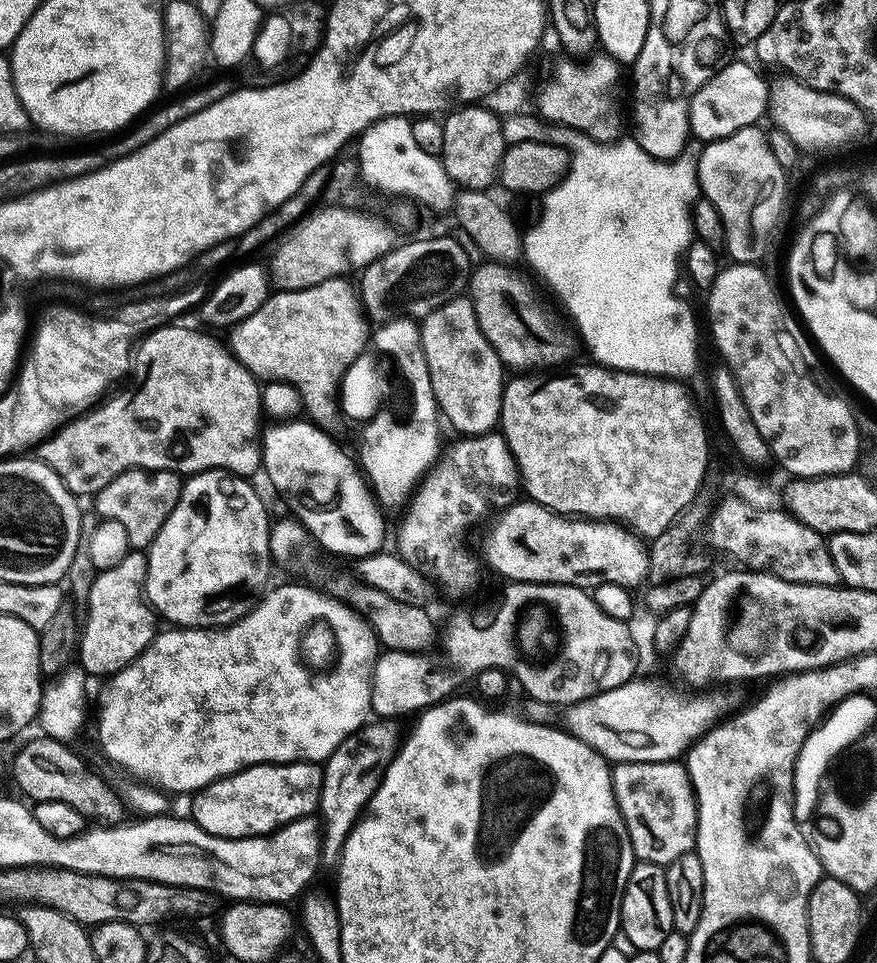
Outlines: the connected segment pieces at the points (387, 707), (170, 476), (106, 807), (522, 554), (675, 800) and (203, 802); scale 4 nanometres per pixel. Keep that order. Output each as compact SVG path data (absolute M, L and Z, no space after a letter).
M388 650L377 659L372 675L372 711L377 717L404 718L407 712L415 713L417 710L431 708L433 704L449 699L451 678L432 668L428 658L419 652Z
M132 468L129 472L118 474L114 482L96 493L97 517L100 520L113 520L126 529L126 538L130 538L130 549L144 550L162 530L166 518L174 510L180 497L182 480L174 472L158 472L147 468Z
M43 734L37 737L37 740L22 745L12 760L12 776L29 801L36 804L66 802L66 806L74 806L74 810L78 810L85 821L100 826L125 823L126 804L121 793L119 796L102 777L88 772L83 758L78 753L71 752L68 749L71 747L65 741L51 740Z
M524 498L499 513L492 526L492 533L488 536L488 562L498 575L505 576L505 581L521 584L571 582L576 588L587 589L589 584L584 576L600 576L596 578L605 584L620 584L623 588L632 590L635 589L635 584L648 580L648 548L645 541L631 528L619 522L561 516L535 500Z
M663 760L662 762L620 762L612 768L612 789L614 790L614 798L618 802L618 810L622 814L622 818L626 822L626 830L630 834L630 842L632 849L636 855L637 861L645 864L658 864L667 866L670 862L674 862L674 858L678 858L682 854L693 851L696 847L696 791L692 789L692 780L688 776L687 767L683 763L676 760Z
M316 762L256 764L253 768L243 768L232 776L223 776L221 780L201 788L191 797L190 816L199 828L215 836L231 840L266 836L291 820L313 815L320 802L323 781L324 773Z

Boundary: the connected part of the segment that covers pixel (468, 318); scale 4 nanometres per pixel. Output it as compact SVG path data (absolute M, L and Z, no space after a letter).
M461 294L454 300L447 300L423 317L419 325L439 415L464 436L483 436L485 432L493 431L500 423L506 369L494 346L486 342L471 299Z

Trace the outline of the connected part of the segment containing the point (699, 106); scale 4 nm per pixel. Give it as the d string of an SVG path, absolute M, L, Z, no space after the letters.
M742 61L725 63L688 101L688 126L700 142L721 140L743 128L751 128L768 111L769 83Z

